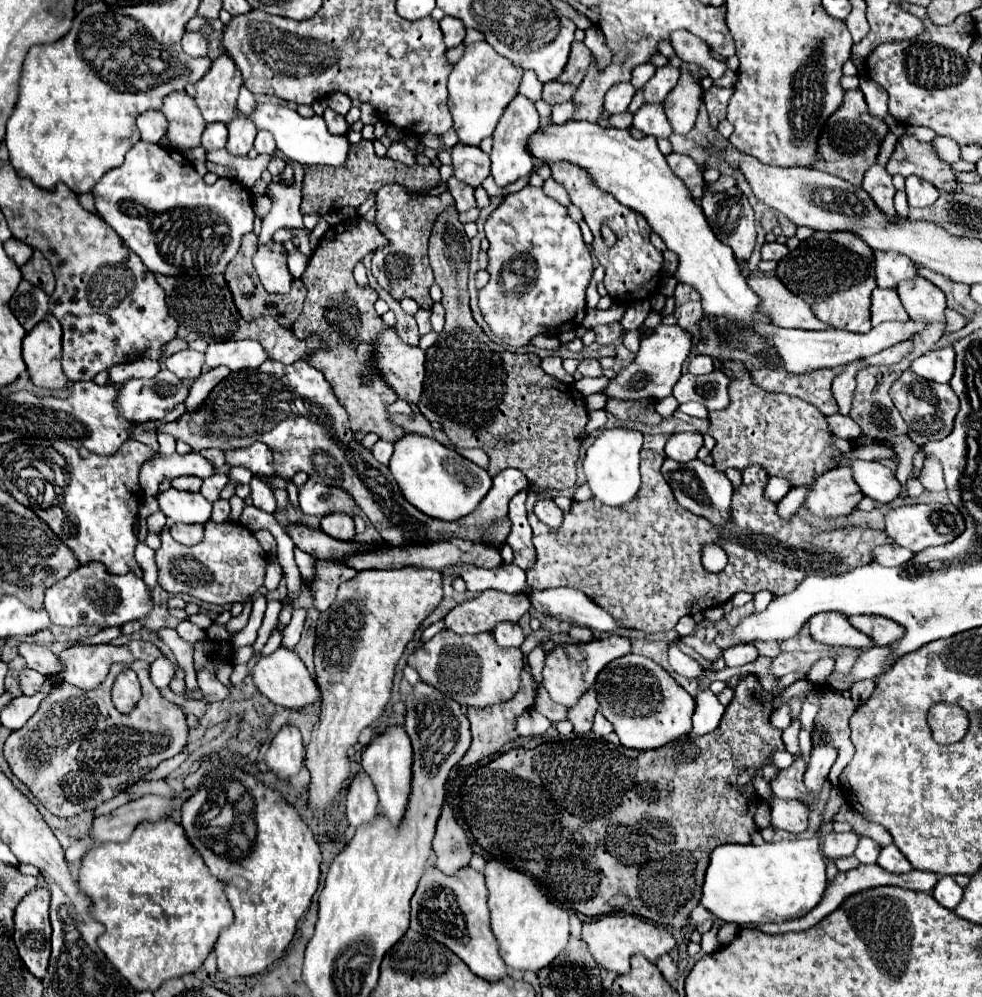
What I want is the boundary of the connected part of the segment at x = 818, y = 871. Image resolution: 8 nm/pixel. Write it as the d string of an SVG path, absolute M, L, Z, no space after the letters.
M818 837L764 845L720 845L710 855L700 905L724 923L782 923L814 909L822 899L826 883L826 865L818 849Z

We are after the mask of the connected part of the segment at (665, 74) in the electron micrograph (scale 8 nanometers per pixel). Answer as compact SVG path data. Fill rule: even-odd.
M672 65L656 67L654 75L644 85L646 103L662 103L666 99L666 95L674 89L678 77L680 77L680 71L676 67L672 67Z

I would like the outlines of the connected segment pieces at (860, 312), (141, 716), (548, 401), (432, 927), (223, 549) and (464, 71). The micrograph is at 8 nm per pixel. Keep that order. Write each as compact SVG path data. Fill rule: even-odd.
M816 231L800 247L786 255L776 267L778 279L798 297L802 297L814 315L836 329L852 333L868 333L870 325L870 295L876 287L872 249L852 231Z
M142 661L112 665L104 683L92 691L82 691L70 683L56 685L52 693L42 701L40 709L26 721L26 725L14 731L4 743L4 757L12 773L30 789L30 793L56 817L74 817L82 811L96 809L100 803L110 801L122 793L128 785L136 783L144 773L154 769L160 761L170 759L182 751L188 739L186 717L180 707L166 701L150 681L150 665ZM124 669L136 671L142 683L142 699L128 715L120 713L110 701L110 689L118 673Z
M456 207L444 211L432 229L430 237L430 265L434 269L436 283L442 289L442 305L446 309L446 325L438 335L438 341L426 351L426 377L422 397L418 401L420 413L428 421L442 423L446 435L456 447L478 447L488 453L490 469L494 477L498 471L514 467L520 469L534 485L536 491L544 489L566 489L576 483L576 461L578 461L578 435L584 433L588 411L584 397L572 387L566 385L540 367L538 355L518 355L496 345L482 327L472 319L468 307L468 263L470 263L470 241L464 233L462 223L458 221Z
M470 865L462 867L454 875L444 875L436 867L428 867L412 897L410 929L446 945L470 967L474 975L496 981L506 975L508 969L498 953L498 943L490 929L490 913L486 901L488 891L484 875L474 871Z
M206 523L206 537L194 545L186 547L172 539L168 531L160 535L162 547L156 551L158 583L168 593L188 593L200 601L226 605L226 603L246 603L264 583L266 573L266 553L260 543L244 525L236 523Z
M486 41L466 45L462 59L454 65L448 79L448 109L454 119L454 131L462 143L480 145L484 137L492 135L502 111L518 93L522 73L518 65L498 55Z

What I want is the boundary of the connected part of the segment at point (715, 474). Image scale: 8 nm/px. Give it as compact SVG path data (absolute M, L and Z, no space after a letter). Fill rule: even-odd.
M666 457L664 465L662 465L662 475L668 481L668 485L672 487L676 501L682 507L686 507L688 511L706 517L714 525L722 525L724 521L730 519L730 495L732 495L732 491L730 491L730 481L722 471L714 469L712 465L706 465L700 459L692 459L688 463L678 463L678 461Z

